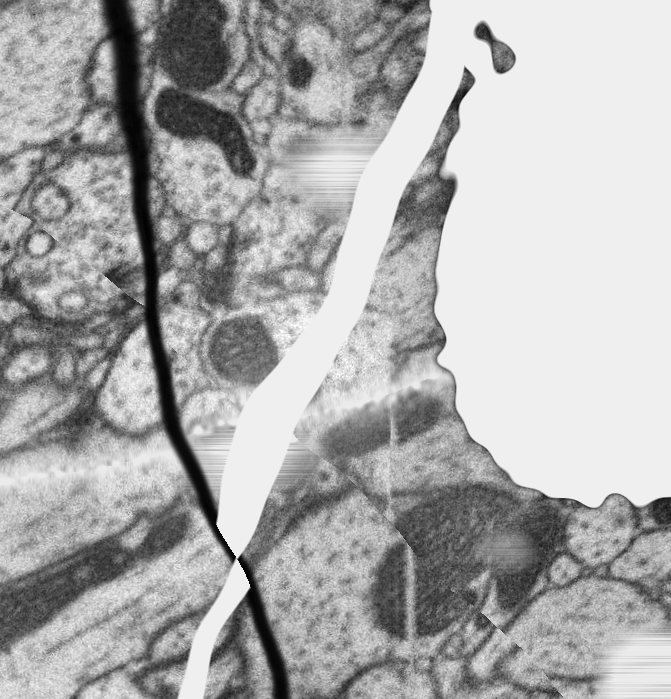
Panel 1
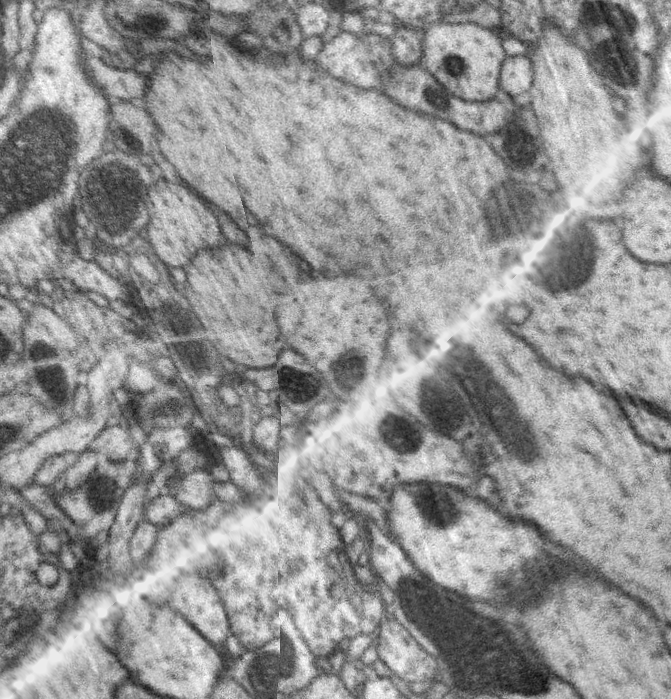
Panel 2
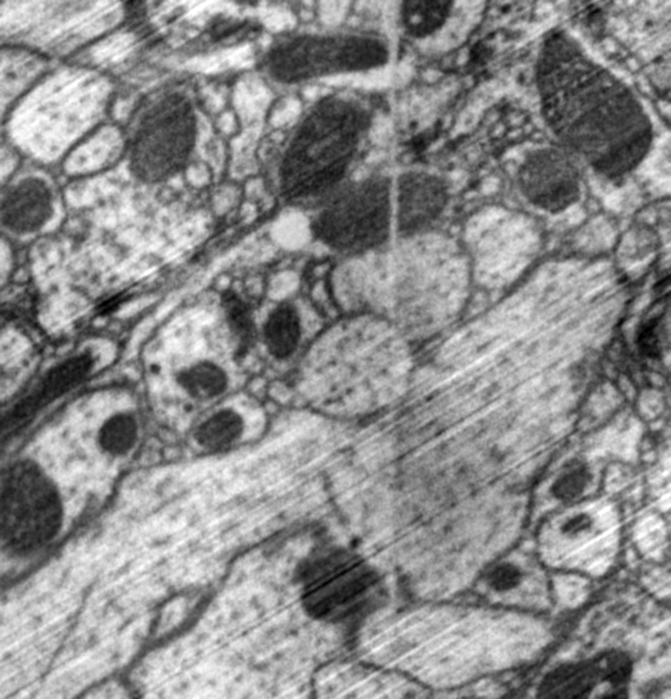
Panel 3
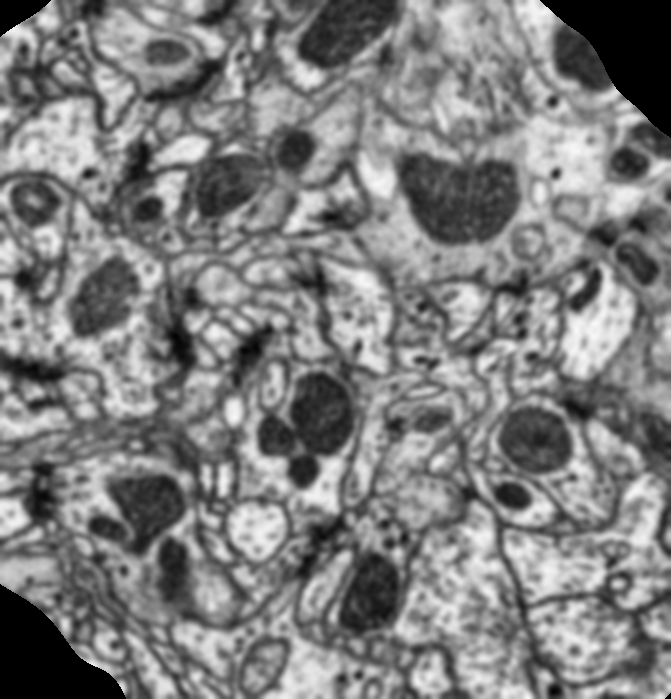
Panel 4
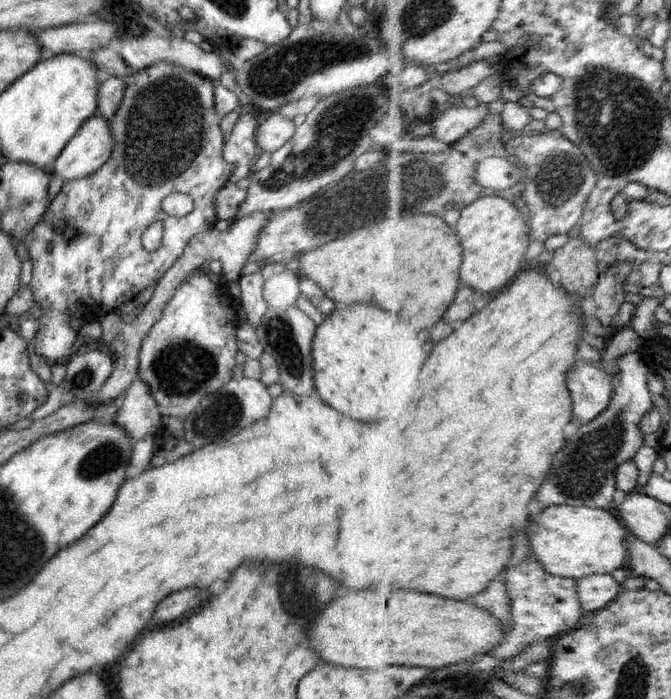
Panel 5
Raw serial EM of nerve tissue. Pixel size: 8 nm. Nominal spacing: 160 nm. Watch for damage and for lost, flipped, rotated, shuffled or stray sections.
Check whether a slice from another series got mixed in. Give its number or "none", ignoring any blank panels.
4

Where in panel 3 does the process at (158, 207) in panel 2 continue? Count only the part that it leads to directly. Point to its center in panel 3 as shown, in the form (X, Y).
(507, 243)

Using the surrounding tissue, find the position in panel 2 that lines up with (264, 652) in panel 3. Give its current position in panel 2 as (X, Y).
(648, 328)

